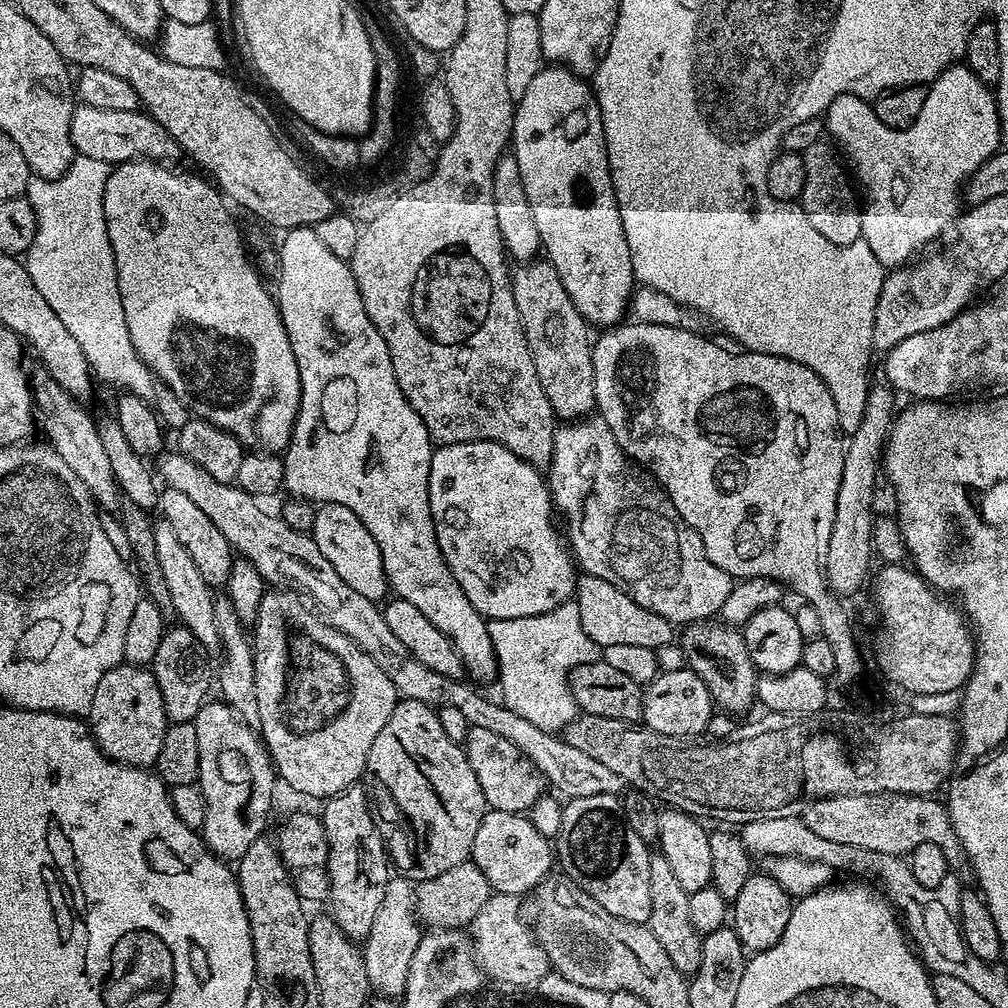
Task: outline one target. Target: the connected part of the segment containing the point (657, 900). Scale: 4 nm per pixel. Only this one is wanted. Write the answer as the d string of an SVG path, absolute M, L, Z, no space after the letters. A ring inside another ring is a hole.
M653 855L650 862L650 918L648 928L658 938L662 950L666 950L670 962L678 966L685 977L690 978L702 966L702 950L704 941L701 933L697 932L694 922L690 922L690 894L682 890L676 875L670 870L666 858L662 855Z

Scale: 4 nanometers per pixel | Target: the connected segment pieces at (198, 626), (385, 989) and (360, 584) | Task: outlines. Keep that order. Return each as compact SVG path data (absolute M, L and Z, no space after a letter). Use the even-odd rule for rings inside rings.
M160 518L153 523L155 553L158 554L159 565L162 566L163 577L166 578L167 589L170 590L170 599L174 602L176 620L186 627L202 642L205 650L219 649L221 647L220 635L218 634L218 621L214 618L214 602L216 596L214 590L202 578L197 564L190 558L186 546L178 542L178 534L170 527L170 522Z
M393 875L386 886L382 906L374 917L374 926L362 942L368 983L379 995L400 998L410 974L410 961L422 935L422 925L416 914L416 884L406 876Z
M319 505L310 535L318 550L322 550L322 558L334 566L334 571L342 578L342 582L349 584L357 594L363 594L375 602L383 601L389 595L388 579L382 566L378 542L374 542L374 534L362 526L362 518L358 518L350 506Z

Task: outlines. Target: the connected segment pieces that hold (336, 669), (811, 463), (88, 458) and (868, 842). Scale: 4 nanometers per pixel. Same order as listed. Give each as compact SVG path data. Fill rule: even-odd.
M268 590L262 598L261 608L258 610L254 623L255 632L251 635L252 657L254 658L254 678L256 679L256 689L258 690L258 718L260 726L259 735L264 741L264 747L268 749L268 755L272 757L272 767L276 770L276 775L281 781L284 780L296 792L301 792L304 796L320 796L327 798L336 796L339 792L346 791L357 783L359 776L365 775L368 767L368 755L370 746L374 746L374 738L378 738L382 726L386 726L386 718L394 710L398 703L398 693L385 671L366 654L366 650L359 648L355 642L340 633L328 621L321 618L295 591L292 590Z
M621 322L607 330L601 331L595 337L592 345L592 361L594 362L594 394L596 395L596 408L598 409L599 419L606 422L606 426L610 426L612 436L618 442L618 446L622 446L622 450L628 459L636 461L637 464L643 466L649 474L656 478L656 481L664 487L664 492L670 498L670 502L674 502L674 510L678 510L678 514L683 520L690 525L698 534L698 538L702 538L702 546L706 546L706 554L710 558L710 562L714 562L714 566L718 566L722 570L726 570L734 578L751 578L753 576L762 576L770 580L778 580L781 584L792 588L801 597L804 602L813 600L822 600L826 596L826 577L824 575L824 567L826 566L826 550L830 550L830 530L834 530L834 514L836 513L836 503L838 502L838 486L842 482L842 466L844 465L845 441L840 440L840 412L836 409L836 400L832 397L829 381L822 379L814 369L808 368L799 359L791 360L788 356L771 356L771 351L750 352L747 350L736 350L736 353L727 352L720 344L715 344L712 340L707 340L704 334L700 332L687 332L681 328L671 328L670 326L654 326L653 324L638 324L635 322Z
M43 370L31 373L30 383L32 386L32 403L38 424L44 427L47 443L51 444L53 450L62 454L66 466L78 474L82 484L88 488L93 501L105 513L116 514L120 510L122 493L119 484L114 478L114 470L110 470L110 461L106 459L106 450L102 446L102 438L98 438L96 420L94 416L86 412L81 401L70 398L62 386Z
M825 796L811 801L805 807L802 819L821 838L865 848L867 852L907 857L914 846L934 842L934 846L940 847L942 854L946 854L949 869L960 881L973 879L972 863L954 830L948 809L932 796Z

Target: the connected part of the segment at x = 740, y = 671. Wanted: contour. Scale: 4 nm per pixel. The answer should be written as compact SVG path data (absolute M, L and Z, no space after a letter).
M697 622L687 625L679 633L678 644L684 647L687 667L706 682L712 703L717 709L729 714L744 712L756 700L758 673L752 664L750 650L746 650L744 633L739 627L731 627L724 622Z

